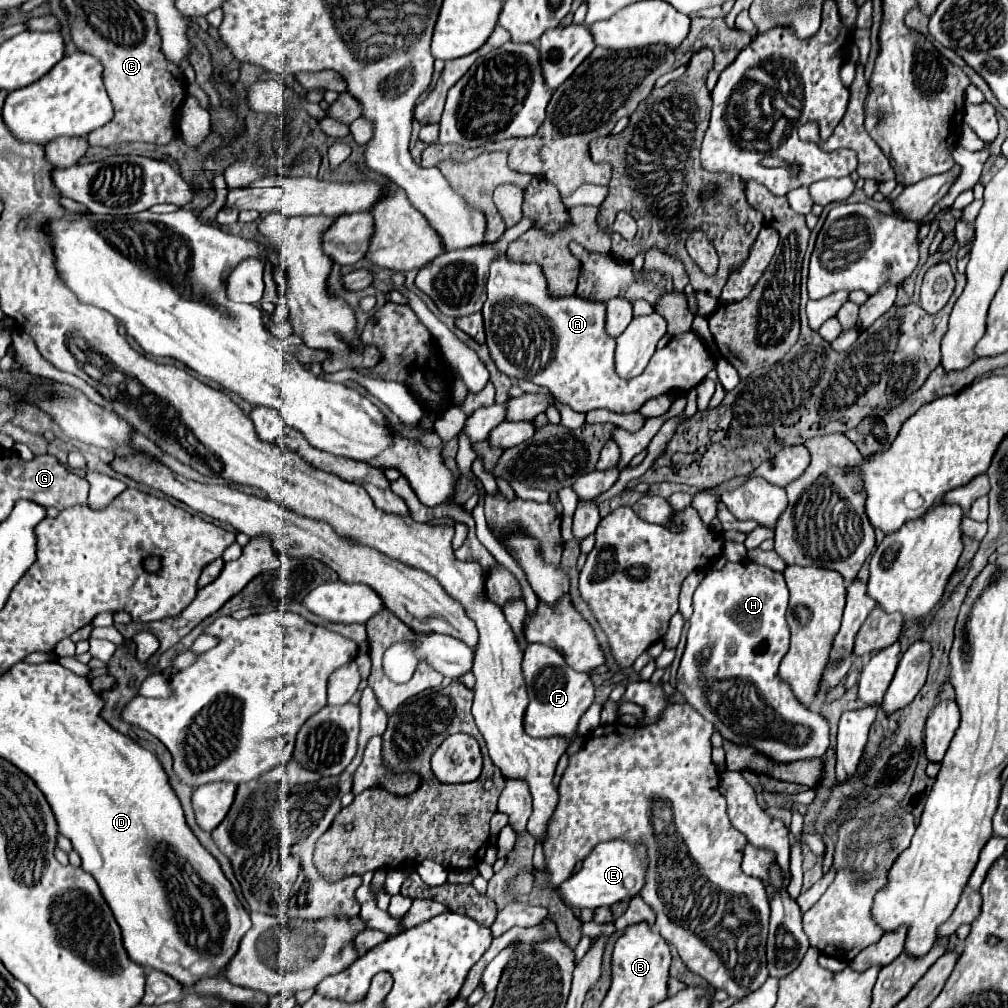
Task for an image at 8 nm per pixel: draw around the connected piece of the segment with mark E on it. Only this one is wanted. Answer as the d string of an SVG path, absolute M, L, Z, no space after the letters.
M622 840L600 842L592 848L588 858L584 858L582 868L574 872L566 882L556 888L556 894L574 908L598 908L598 906L612 906L618 900L632 898L644 884L646 872L646 850L640 850Z

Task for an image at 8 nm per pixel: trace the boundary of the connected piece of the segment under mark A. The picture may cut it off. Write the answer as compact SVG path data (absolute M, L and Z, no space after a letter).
M500 256L496 262L492 262L490 266L490 276L488 276L488 300L484 304L484 310L482 310L482 316L484 316L484 326L486 326L486 344L490 348L490 354L492 354L492 360L496 362L498 370L508 374L510 378L524 378L524 380L530 380L538 386L544 386L548 388L560 402L568 404L572 410L576 412L588 412L588 410L594 410L594 408L606 408L606 410L612 410L612 412L622 412L622 414L628 414L628 412L636 412L648 398L654 398L654 396L660 396L660 394L666 394L670 390L674 392L688 392L690 388L694 388L712 368L714 368L714 358L712 354L706 350L706 346L692 334L692 332L682 332L682 334L676 334L664 348L656 350L656 354L652 356L650 364L646 366L646 370L632 378L632 380L622 380L616 376L614 372L614 348L616 348L616 342L614 338L610 338L606 332L604 332L604 314L606 314L606 304L600 304L600 302L584 302L582 298L576 298L576 296L568 296L568 298L552 298L548 296L548 290L546 290L546 278L540 270L538 264L512 264L506 260L506 256Z

